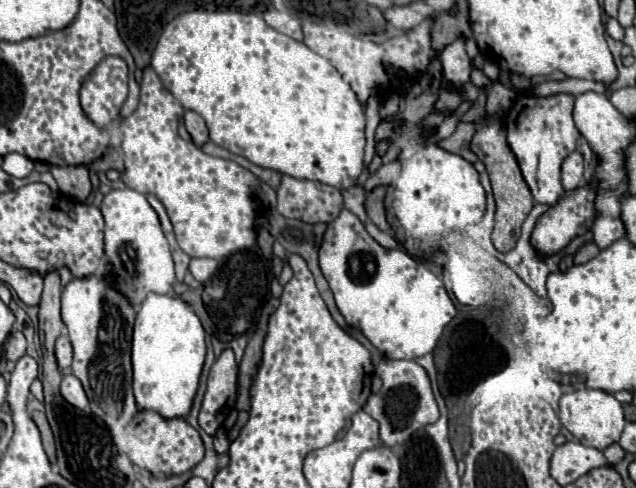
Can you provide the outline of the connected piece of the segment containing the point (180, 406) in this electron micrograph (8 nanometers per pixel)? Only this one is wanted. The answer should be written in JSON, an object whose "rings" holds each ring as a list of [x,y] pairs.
{"rings":[[[148,294],[136,312],[132,334],[132,390],[138,410],[156,410],[164,420],[190,414],[206,358],[206,337],[198,316],[184,300]]]}

